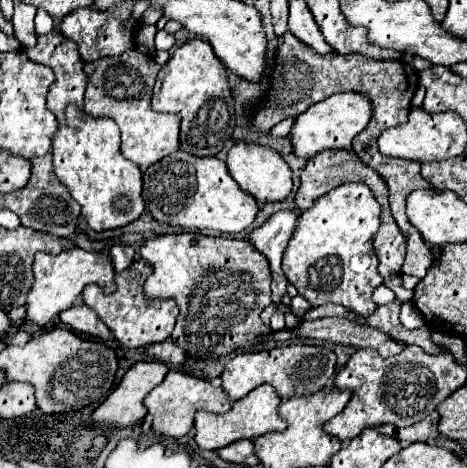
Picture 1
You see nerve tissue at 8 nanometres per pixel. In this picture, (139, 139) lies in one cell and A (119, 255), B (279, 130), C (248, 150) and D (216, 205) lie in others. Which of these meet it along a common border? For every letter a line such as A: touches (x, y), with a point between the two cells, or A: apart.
A: apart
B: apart
C: apart
D: touches (163, 157)

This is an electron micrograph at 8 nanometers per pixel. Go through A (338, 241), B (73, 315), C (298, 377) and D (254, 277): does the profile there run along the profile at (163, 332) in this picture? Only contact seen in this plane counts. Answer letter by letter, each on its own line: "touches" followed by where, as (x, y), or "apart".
A: apart
B: touches (99, 318)
C: apart
D: touches (159, 299)

